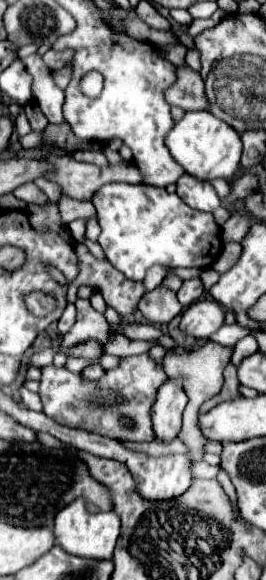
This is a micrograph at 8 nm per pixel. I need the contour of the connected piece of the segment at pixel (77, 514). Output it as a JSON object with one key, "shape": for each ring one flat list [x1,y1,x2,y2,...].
{"shape":[[75,500,55,516,53,534,55,534,57,546,63,548,67,554,83,556,83,558,91,558,91,560,111,560,115,542,119,538,119,530,121,530,121,520,115,512,89,514,85,510,85,502]]}

